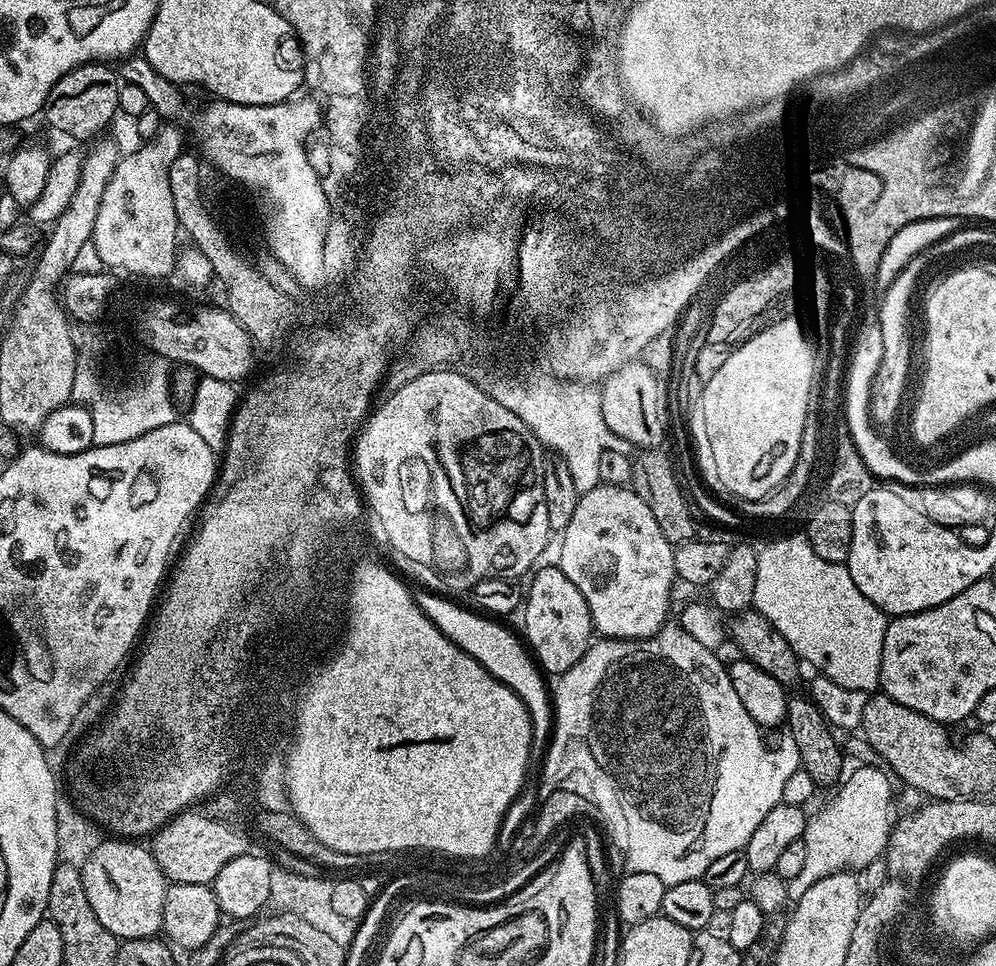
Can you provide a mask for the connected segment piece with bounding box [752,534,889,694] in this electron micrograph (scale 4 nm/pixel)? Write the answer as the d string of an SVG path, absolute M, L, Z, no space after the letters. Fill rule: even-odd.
M781 535L780 540L772 540L763 549L757 551L758 578L754 578L755 611L763 614L765 619L776 628L782 638L796 651L805 665L808 664L819 675L846 686L849 690L862 690L872 694L880 688L880 667L882 666L882 642L886 638L889 617L850 578L847 563L825 563L812 556L808 544L803 539L793 539Z

